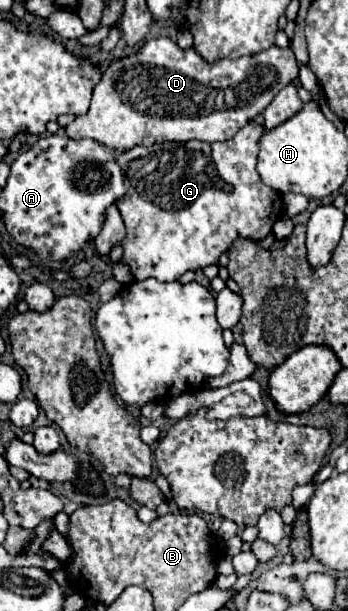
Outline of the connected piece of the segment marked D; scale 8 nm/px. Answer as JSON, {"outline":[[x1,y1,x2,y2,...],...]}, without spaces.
{"outline":[[153,38,153,40,147,40,145,46,143,46,137,54,127,56,127,58,123,58,123,60,115,60,115,62,111,62,111,64,103,70,101,80,99,80,99,82,95,84,95,88,93,88,93,100,91,100,89,110,87,110,85,114,77,116,71,124,67,124,65,132,67,132,69,138,93,138,93,140,101,142,103,146,113,148,113,150,121,150,121,152,123,152,123,150,131,150,133,146,139,146,139,144,141,144,141,146,153,146,155,142,189,142,189,140,203,140,203,142,213,144,213,142,221,142,221,140,233,138,233,136,237,134,239,128,243,128,243,126,245,126,247,122,251,122,257,114,261,114,261,112,267,108,267,104,271,104,271,100,277,96,277,92,279,92,281,88,285,88,287,84,291,84,297,76,299,76,299,66,297,66,295,56,293,56,293,52,291,52,289,48,271,46,271,48,263,50,263,52,253,54,253,56,243,56,243,58,237,58,237,60,227,60,227,58,225,58,225,60,219,60,217,64,207,64,193,48,181,50,181,48,177,48,177,44,175,44,173,40,169,40,169,38]]}

